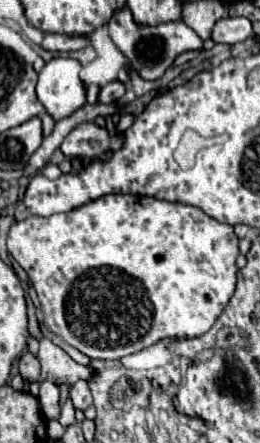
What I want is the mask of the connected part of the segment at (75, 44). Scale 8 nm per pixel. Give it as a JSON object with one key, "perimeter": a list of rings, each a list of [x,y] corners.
{"perimeter":[[[45,35],[41,43],[45,51],[59,51],[59,53],[77,51],[87,45],[89,45],[89,39],[79,39],[77,35]]]}

